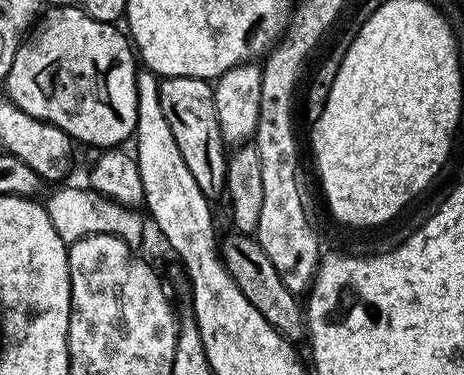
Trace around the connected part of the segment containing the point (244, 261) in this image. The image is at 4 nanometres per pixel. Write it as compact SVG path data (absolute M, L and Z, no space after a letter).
M230 234L226 239L224 236L220 240L219 250L223 265L227 269L227 273L231 273L239 293L243 293L243 297L247 297L247 301L251 301L251 305L255 305L255 309L259 309L259 313L263 313L263 318L283 338L294 345L300 344L300 339L302 342L307 335L302 300L294 295L291 289L287 289L287 285L283 285L279 273L275 273L275 265L271 265L267 253L263 253L263 249L257 244L257 240L252 234Z

